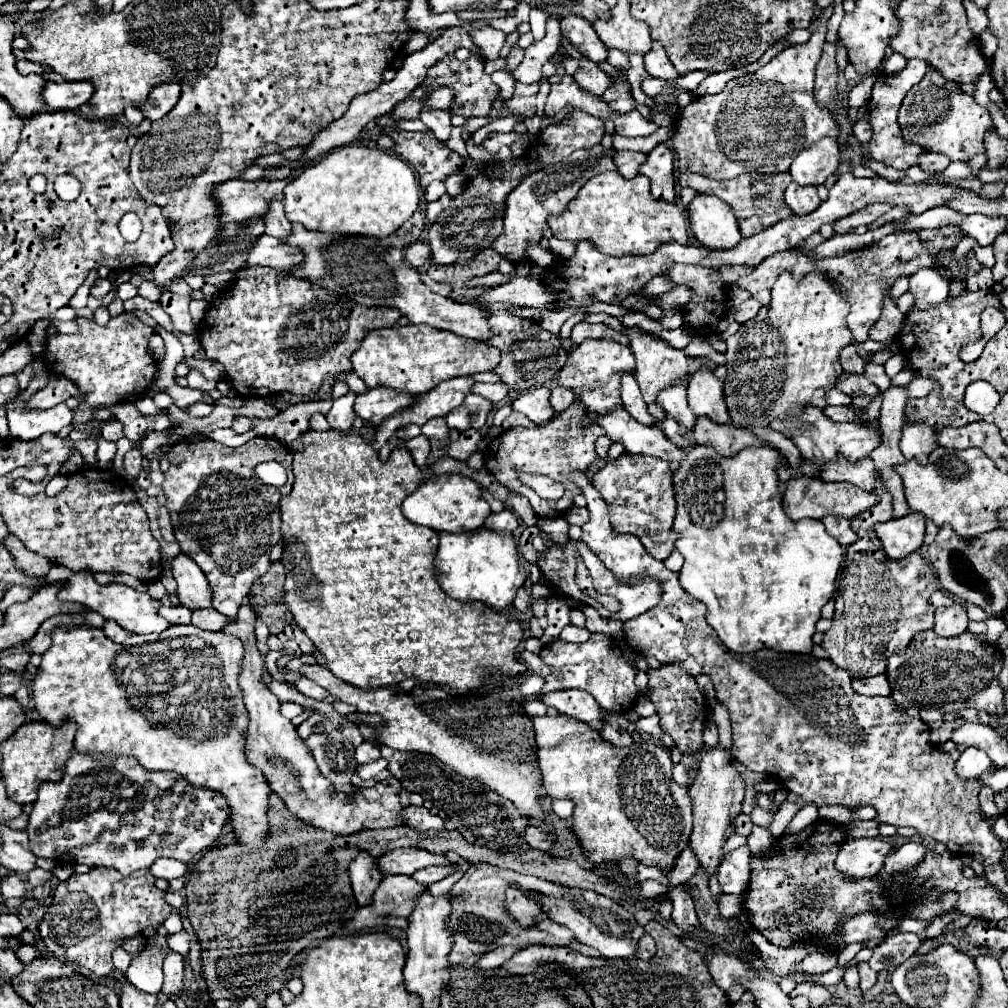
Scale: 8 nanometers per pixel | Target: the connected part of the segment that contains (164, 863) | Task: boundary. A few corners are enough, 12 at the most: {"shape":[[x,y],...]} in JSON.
{"shape":[[160,858],[150,866],[154,878],[174,880],[188,872],[180,860]]}

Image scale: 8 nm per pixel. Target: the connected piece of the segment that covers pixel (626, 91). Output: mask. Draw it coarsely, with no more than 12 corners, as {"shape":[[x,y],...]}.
{"shape":[[612,78],[600,96],[616,114],[628,114],[636,102],[626,80]]}

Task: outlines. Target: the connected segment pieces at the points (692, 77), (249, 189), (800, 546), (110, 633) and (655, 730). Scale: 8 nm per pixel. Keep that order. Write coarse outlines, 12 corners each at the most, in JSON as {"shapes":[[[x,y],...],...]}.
{"shapes":[[[686,72],[672,86],[694,92],[708,72]],[[288,180],[212,186],[220,230],[266,212]],[[784,454],[672,474],[680,584],[736,654],[812,650],[842,546]],[[104,622],[102,630],[110,640],[124,642],[128,630],[116,622]],[[658,714],[640,718],[638,732],[654,738],[664,736]]]}

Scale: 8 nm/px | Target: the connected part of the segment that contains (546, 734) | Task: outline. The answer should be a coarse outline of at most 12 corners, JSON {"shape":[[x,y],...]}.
{"shape":[[532,716],[588,858],[668,868],[692,804],[670,750]]}

